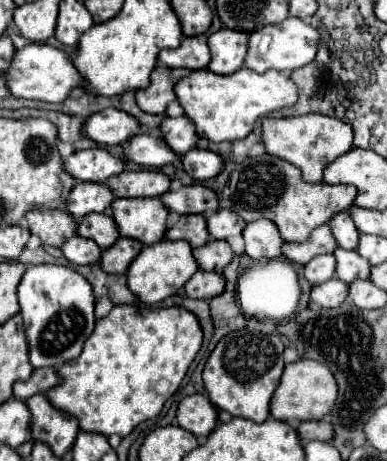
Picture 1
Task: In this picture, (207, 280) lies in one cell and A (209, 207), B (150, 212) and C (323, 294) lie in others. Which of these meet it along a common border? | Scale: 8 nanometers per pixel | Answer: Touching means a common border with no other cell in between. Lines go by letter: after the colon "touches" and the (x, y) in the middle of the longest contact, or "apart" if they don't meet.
A: apart
B: apart
C: apart

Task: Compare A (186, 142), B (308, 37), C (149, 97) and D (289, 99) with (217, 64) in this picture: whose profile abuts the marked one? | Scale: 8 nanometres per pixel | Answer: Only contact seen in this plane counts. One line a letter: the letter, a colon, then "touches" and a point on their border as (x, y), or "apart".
A: apart
B: touches (247, 50)
C: apart
D: touches (223, 74)

